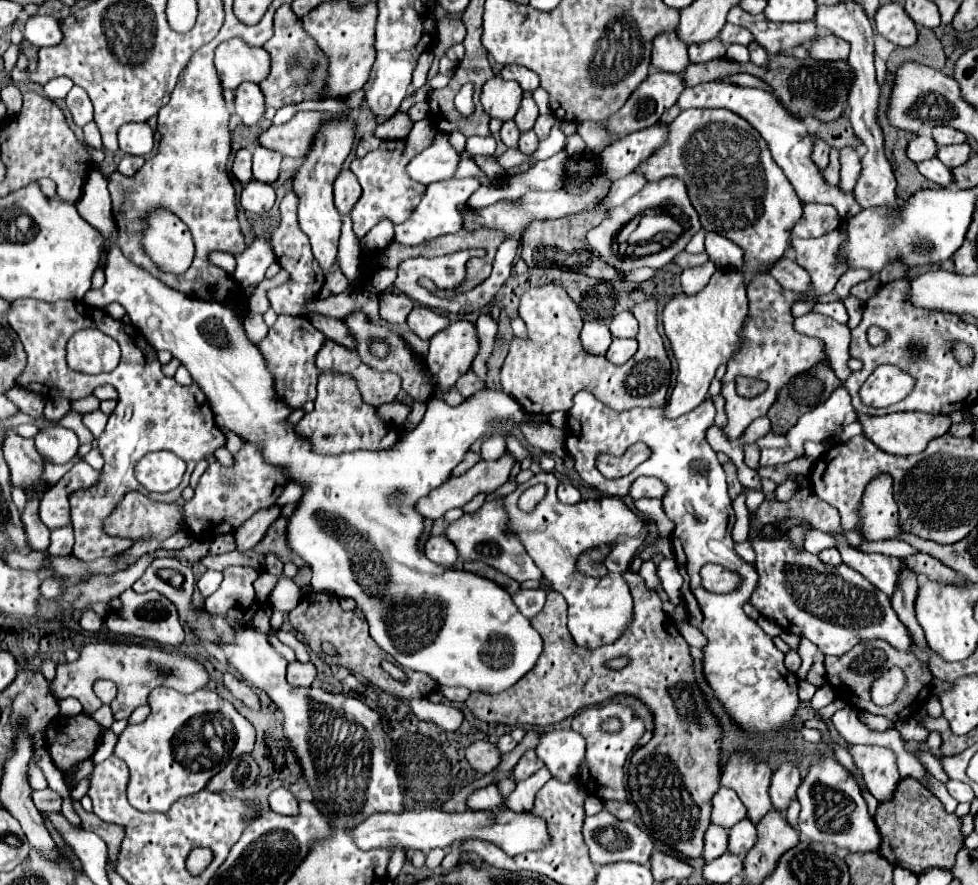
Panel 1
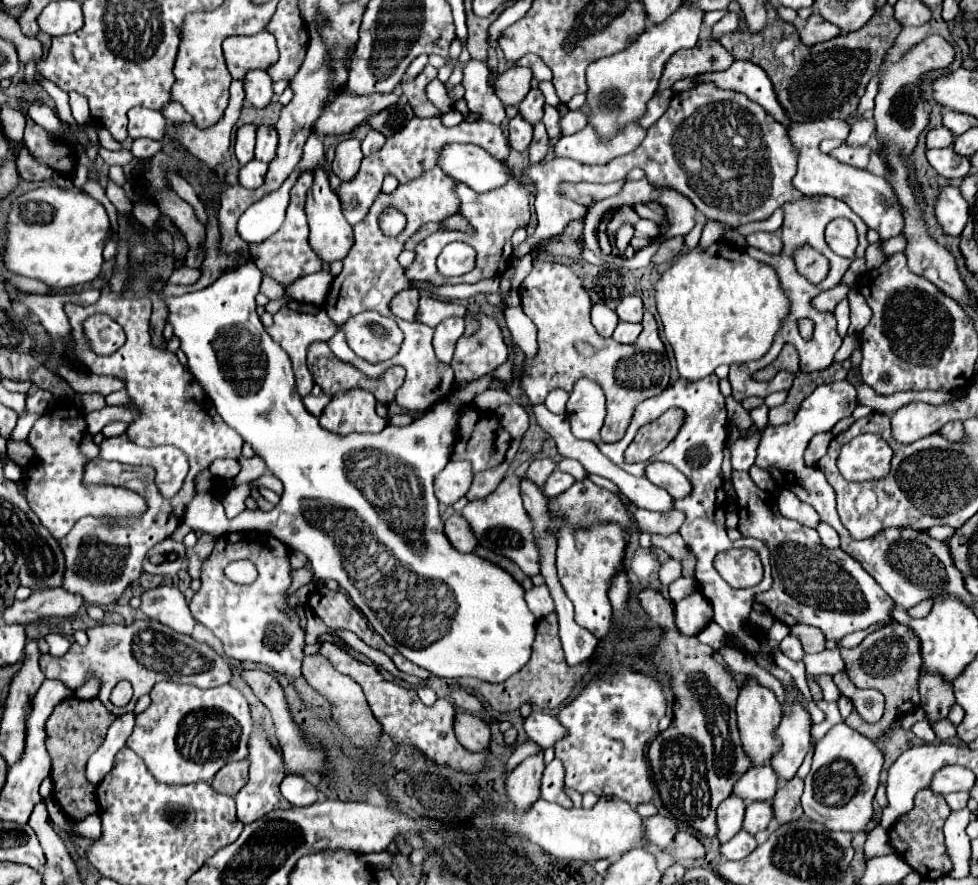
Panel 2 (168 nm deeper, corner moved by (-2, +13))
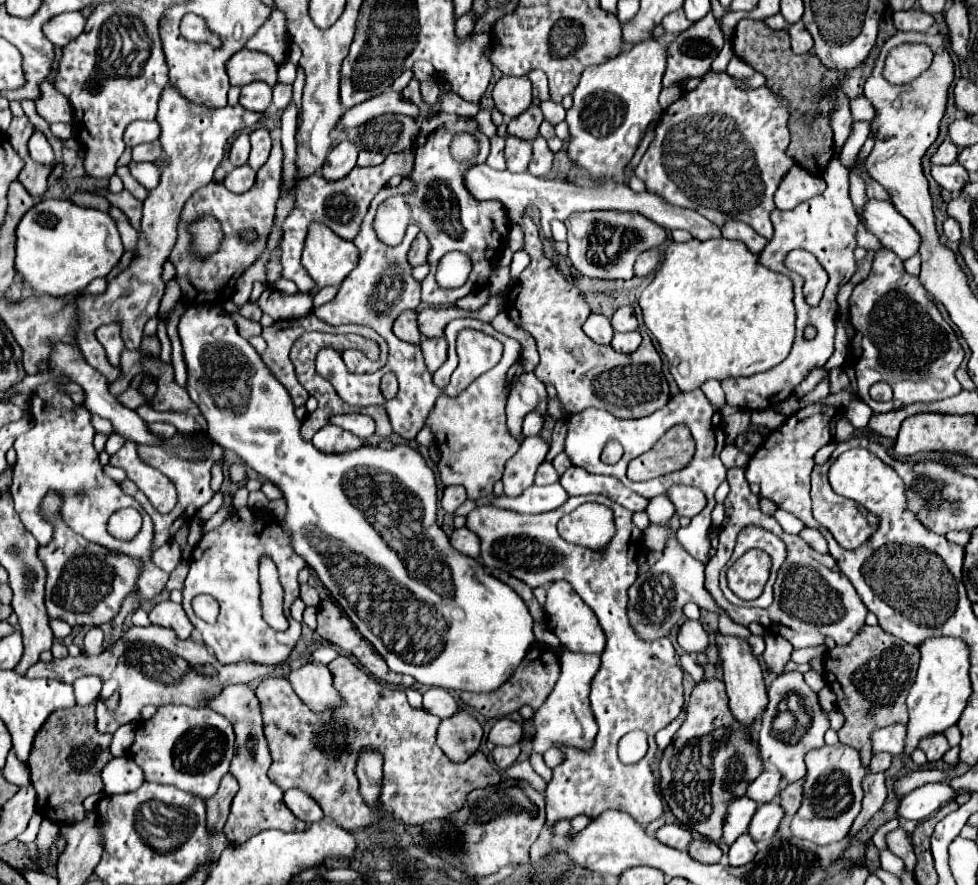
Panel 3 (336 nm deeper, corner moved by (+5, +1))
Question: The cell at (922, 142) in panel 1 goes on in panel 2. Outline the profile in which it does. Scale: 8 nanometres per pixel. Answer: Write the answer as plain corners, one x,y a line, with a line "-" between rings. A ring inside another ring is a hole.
944,126
930,130
926,134
926,146
928,148
948,148
948,146
952,146
952,142
954,142
954,134
950,130
946,130

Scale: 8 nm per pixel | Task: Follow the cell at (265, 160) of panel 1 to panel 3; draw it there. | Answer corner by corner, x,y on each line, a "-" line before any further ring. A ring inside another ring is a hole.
259,128
259,130
251,132
251,156
249,156
249,166
251,166
253,170
259,170
259,168
267,162
269,150
271,150
269,130

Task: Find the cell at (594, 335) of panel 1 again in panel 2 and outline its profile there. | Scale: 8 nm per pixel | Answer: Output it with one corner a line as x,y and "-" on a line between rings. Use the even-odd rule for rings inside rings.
594,304
594,308
592,308
592,324
594,324
594,328
596,328
596,332
600,336
610,338
614,328
616,328
616,324
618,324
618,316
608,306

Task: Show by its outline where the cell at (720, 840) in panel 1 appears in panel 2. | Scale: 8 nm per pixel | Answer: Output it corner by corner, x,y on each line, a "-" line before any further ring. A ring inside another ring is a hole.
728,796
718,808
718,838
720,842
728,842
740,828
744,820
746,804
742,798

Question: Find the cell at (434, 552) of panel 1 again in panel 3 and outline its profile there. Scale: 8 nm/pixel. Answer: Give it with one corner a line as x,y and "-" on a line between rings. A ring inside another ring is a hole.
457,528
457,530
453,530
449,540
451,540
451,546
455,550
459,550
461,554
465,554
469,558
477,558
479,556
479,538
471,530

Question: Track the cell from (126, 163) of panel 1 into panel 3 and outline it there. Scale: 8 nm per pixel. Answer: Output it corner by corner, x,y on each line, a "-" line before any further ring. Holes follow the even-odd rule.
159,142
153,144
139,144
133,148
133,162
155,162
163,156

